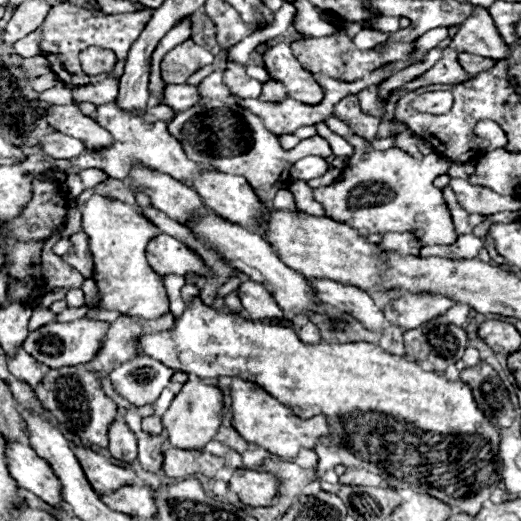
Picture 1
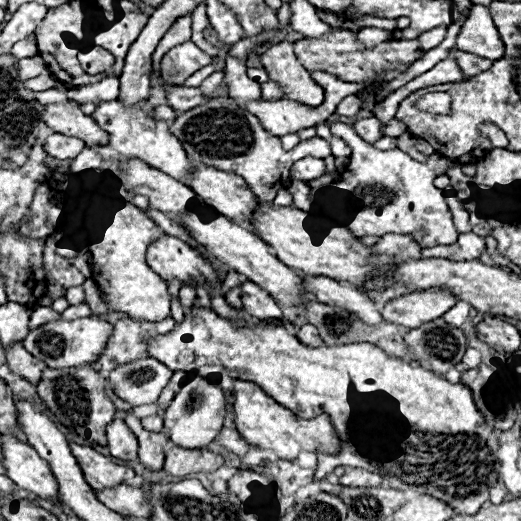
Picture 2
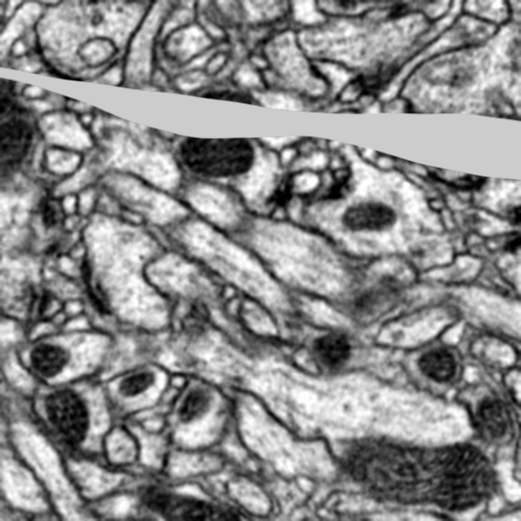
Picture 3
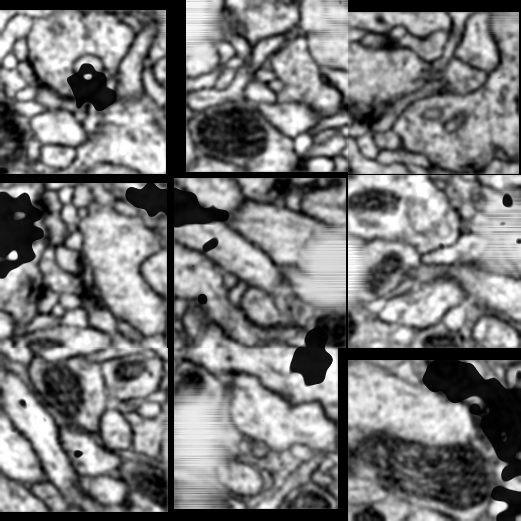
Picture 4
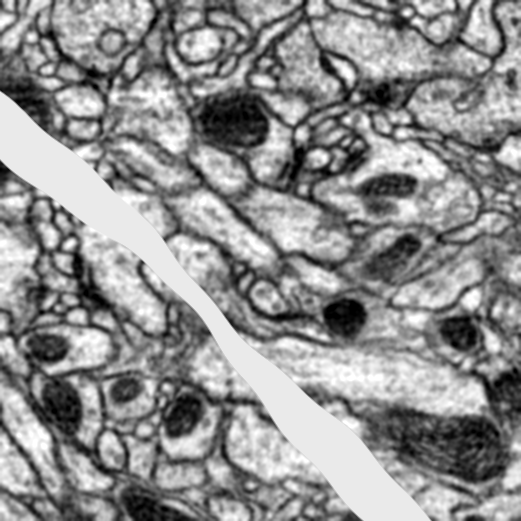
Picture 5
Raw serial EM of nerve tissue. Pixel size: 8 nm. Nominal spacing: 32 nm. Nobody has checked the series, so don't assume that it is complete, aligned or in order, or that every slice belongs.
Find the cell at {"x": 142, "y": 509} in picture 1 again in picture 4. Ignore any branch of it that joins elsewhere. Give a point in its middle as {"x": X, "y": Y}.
{"x": 109, "y": 491}

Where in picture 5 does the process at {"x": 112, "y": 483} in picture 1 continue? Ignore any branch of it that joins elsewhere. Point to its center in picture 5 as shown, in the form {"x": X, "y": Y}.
{"x": 83, "y": 476}

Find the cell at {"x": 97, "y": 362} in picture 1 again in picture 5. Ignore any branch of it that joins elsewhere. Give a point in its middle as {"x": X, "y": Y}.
{"x": 128, "y": 359}

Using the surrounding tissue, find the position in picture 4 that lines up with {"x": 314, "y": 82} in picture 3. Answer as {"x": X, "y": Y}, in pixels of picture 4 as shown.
{"x": 324, "y": 90}

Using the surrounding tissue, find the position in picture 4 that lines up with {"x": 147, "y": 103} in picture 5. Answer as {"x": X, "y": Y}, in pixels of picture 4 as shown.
{"x": 124, "y": 128}

